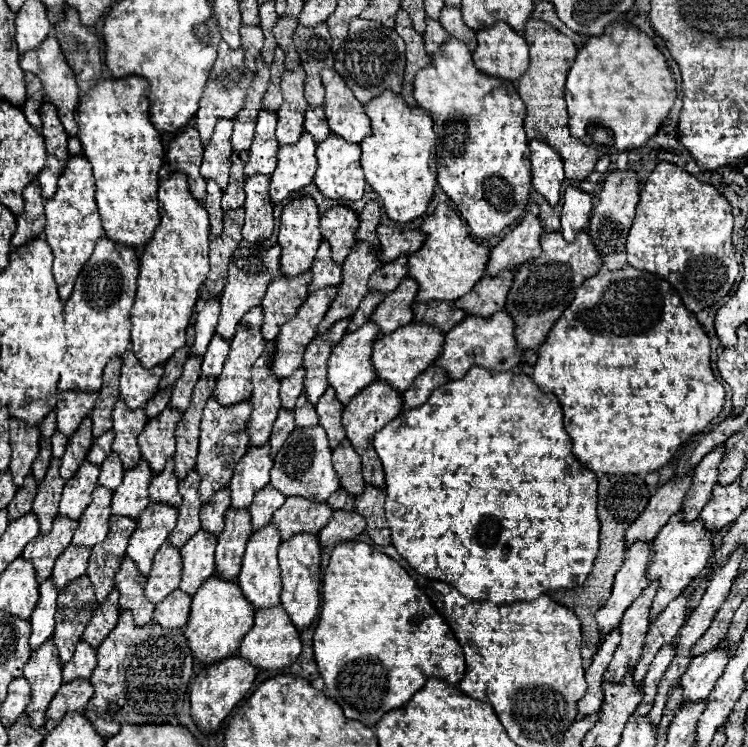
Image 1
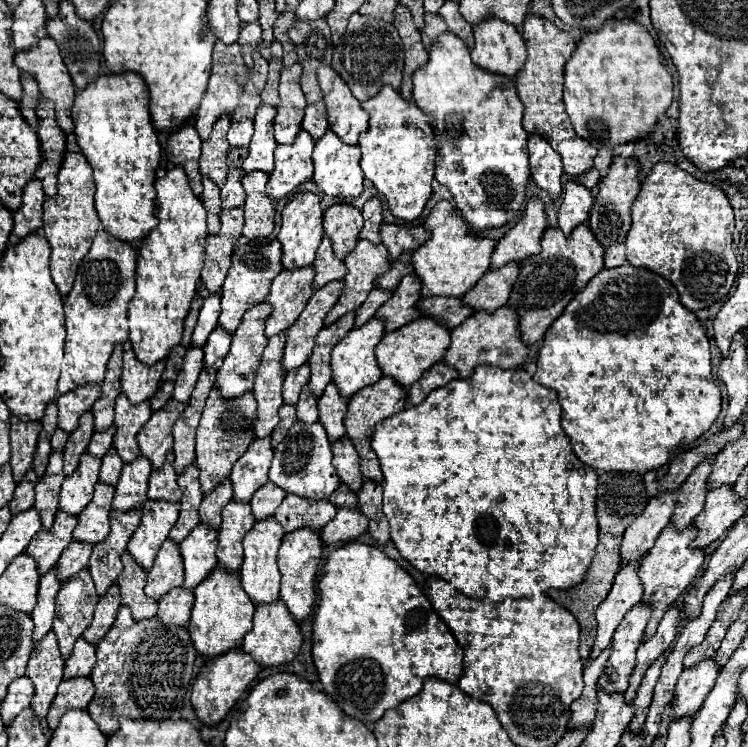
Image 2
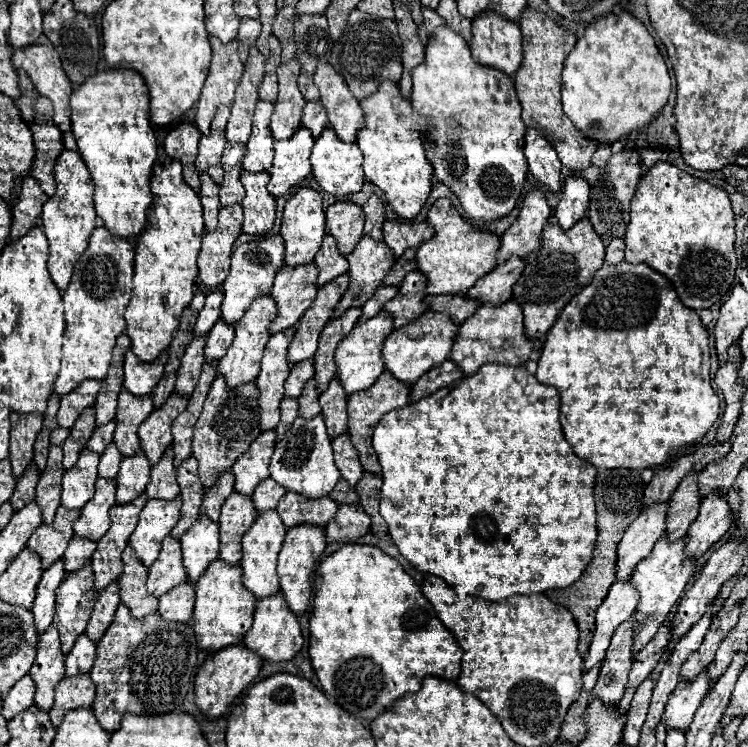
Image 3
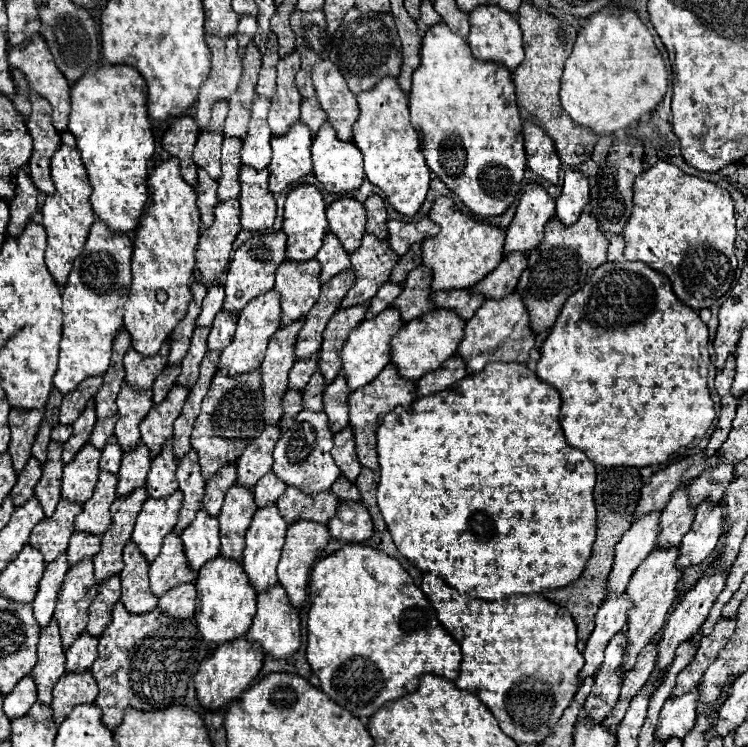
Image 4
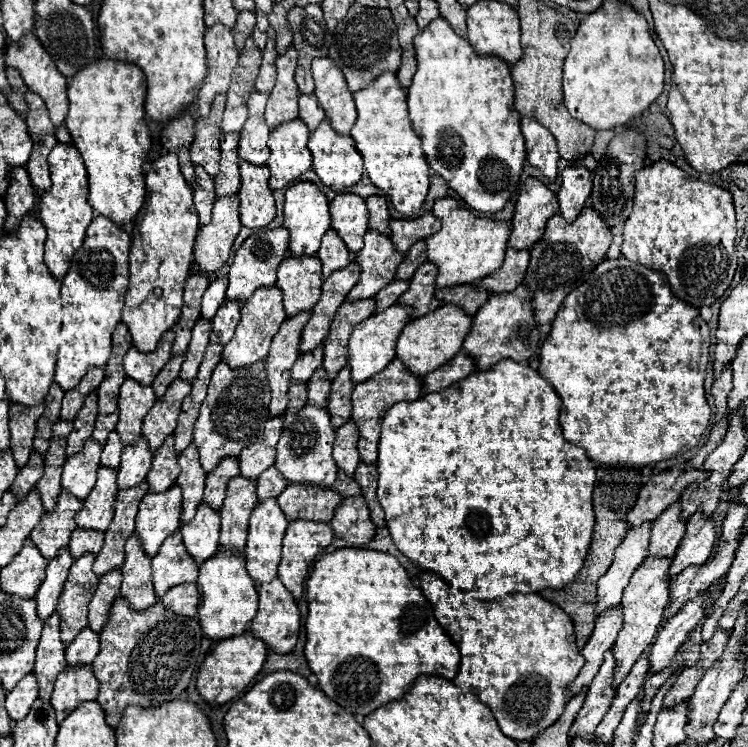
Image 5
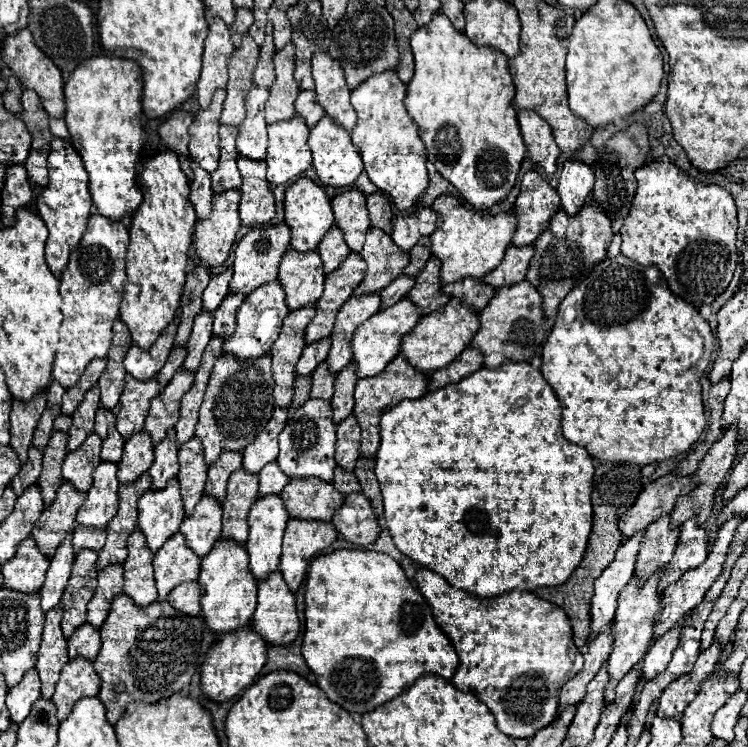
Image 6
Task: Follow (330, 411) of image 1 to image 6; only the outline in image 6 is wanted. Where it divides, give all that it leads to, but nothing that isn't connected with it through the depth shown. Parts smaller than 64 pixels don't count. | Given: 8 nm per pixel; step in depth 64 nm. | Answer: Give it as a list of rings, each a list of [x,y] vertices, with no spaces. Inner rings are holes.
[[[350,362],[340,374],[336,374],[334,382],[334,396],[332,396],[332,412],[334,412],[334,422],[338,424],[346,416],[352,414],[354,410],[354,386],[356,386],[356,364]]]

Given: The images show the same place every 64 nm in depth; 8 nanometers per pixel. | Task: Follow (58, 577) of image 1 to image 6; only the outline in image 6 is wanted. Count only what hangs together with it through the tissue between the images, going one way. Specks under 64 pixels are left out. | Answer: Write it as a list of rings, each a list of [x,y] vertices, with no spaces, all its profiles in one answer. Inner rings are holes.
[[[76,528],[74,530],[74,552],[84,548],[100,550],[106,542],[106,528]]]

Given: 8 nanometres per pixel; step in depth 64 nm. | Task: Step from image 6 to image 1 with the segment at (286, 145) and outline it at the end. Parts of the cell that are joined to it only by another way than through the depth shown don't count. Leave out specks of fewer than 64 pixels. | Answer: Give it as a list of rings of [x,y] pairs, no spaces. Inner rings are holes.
[[[306,132],[300,136],[298,144],[278,148],[278,166],[270,176],[270,198],[274,204],[288,198],[292,192],[312,184],[314,172],[318,168],[314,156],[316,144]]]

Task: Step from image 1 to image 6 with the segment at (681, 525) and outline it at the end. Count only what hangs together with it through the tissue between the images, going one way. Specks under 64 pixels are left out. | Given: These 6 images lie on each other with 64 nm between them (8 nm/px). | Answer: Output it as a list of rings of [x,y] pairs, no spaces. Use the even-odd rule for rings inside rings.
[[[656,572],[654,576],[648,578],[648,582],[638,588],[638,580],[632,578],[630,584],[626,588],[622,588],[620,598],[618,598],[618,608],[616,608],[616,616],[614,616],[614,624],[612,624],[612,632],[614,632],[614,644],[612,644],[612,652],[608,656],[608,674],[610,674],[610,682],[604,688],[604,704],[608,706],[614,700],[614,688],[618,686],[618,682],[632,670],[634,664],[638,664],[644,654],[650,648],[650,636],[652,636],[652,624],[656,614],[660,612],[660,600],[662,596],[656,592],[658,590],[658,580],[660,580],[662,572]]]

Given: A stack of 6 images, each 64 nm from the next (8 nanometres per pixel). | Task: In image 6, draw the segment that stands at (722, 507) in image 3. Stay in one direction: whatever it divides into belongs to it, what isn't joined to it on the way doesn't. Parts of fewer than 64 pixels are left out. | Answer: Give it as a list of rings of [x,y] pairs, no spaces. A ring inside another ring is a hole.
[[[696,518],[686,520],[680,526],[676,552],[660,576],[658,592],[664,592],[668,584],[674,584],[674,580],[680,580],[690,568],[698,568],[706,560],[708,552],[710,552],[708,532],[696,524]]]

